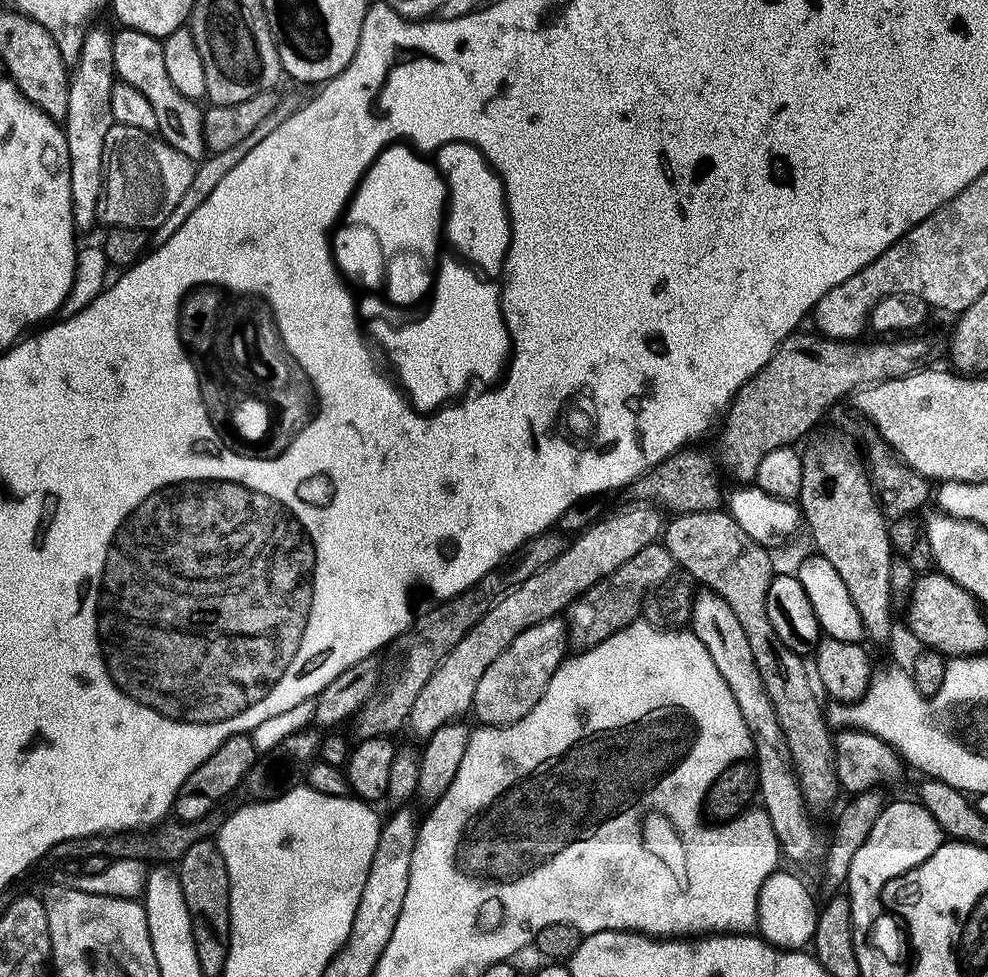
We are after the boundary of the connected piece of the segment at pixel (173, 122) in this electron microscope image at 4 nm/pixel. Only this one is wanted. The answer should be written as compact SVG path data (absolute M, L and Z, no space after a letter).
M121 27L112 38L114 50L114 66L121 81L128 83L142 94L146 94L146 102L154 106L154 115L158 117L156 132L174 150L186 154L193 162L204 159L206 149L204 146L204 112L201 105L195 100L186 98L174 90L173 83L166 74L166 62L162 59L162 43L157 37L142 34L133 28Z

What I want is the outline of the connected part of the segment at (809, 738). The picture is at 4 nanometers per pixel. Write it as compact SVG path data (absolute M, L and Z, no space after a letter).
M724 510L710 512L685 512L673 515L662 532L662 543L681 569L685 568L694 579L709 592L717 592L726 606L734 610L734 618L746 633L750 642L750 654L754 654L754 666L762 674L765 694L778 714L782 734L786 734L786 746L790 746L792 766L809 809L828 808L838 793L836 768L832 765L833 737L828 736L830 725L822 711L822 704L812 693L814 680L810 668L804 665L805 657L790 650L782 638L778 638L770 618L766 615L766 590L774 575L769 549L754 542Z

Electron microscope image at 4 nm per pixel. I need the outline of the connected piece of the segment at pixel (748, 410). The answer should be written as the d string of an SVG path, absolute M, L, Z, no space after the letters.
M795 331L772 351L770 362L758 370L736 391L736 396L728 405L719 425L720 437L716 440L716 452L720 455L720 464L736 479L736 482L752 482L756 479L758 462L770 454L770 450L795 445L796 439L807 437L814 426L821 423L820 415L828 406L842 396L849 397L868 385L882 383L888 379L902 378L929 362L936 362L946 352L946 340L940 336L918 336L910 334L905 338L880 338L877 344L860 344L829 340L819 334Z

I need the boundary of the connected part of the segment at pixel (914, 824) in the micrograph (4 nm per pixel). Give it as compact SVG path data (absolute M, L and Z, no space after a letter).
M896 800L885 803L881 813L874 822L866 842L858 849L858 854L851 859L849 876L846 883L846 895L852 907L852 927L868 922L868 910L882 908L874 906L880 903L882 886L890 878L904 876L917 868L942 842L942 833L938 822L926 810L923 804L912 800Z

